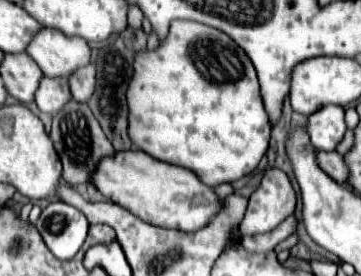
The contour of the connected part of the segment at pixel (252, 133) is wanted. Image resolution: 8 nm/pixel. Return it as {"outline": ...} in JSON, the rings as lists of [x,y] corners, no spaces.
{"outline":[[[175,20],[169,26],[169,34],[155,50],[135,54],[133,76],[127,86],[127,108],[127,132],[139,150],[195,172],[199,180],[211,188],[251,174],[269,146],[271,126],[249,56],[225,32],[201,22]]]}

